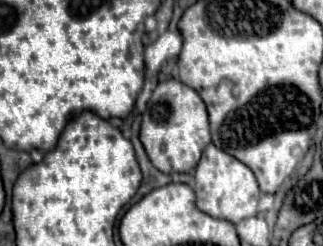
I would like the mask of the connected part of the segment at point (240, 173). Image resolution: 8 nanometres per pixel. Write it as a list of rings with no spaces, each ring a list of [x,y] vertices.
[[[208,144],[206,150],[202,152],[202,158],[200,158],[200,164],[196,166],[194,178],[196,178],[196,184],[194,184],[196,204],[202,212],[206,212],[214,218],[228,220],[232,224],[238,224],[240,220],[254,216],[258,212],[260,188],[254,178],[254,172],[246,164],[236,160],[234,156],[216,148],[214,144]]]

